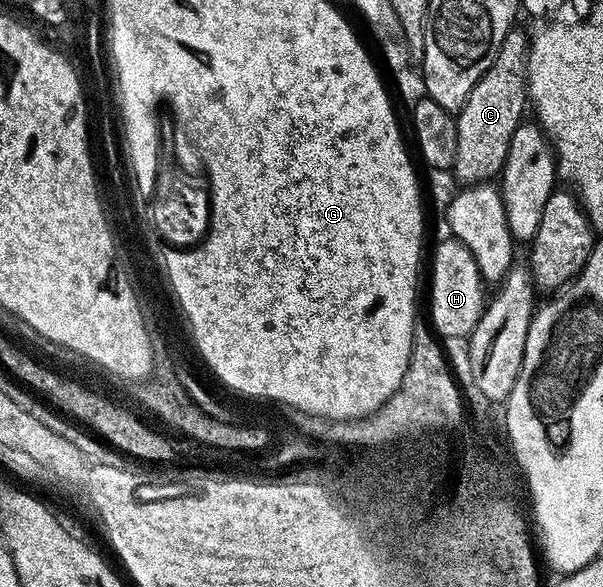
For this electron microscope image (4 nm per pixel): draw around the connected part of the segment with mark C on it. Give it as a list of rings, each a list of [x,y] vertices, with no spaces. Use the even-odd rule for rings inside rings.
[[[519,30],[508,32],[490,70],[486,70],[486,74],[478,78],[474,90],[470,90],[468,101],[456,116],[458,148],[451,171],[456,172],[461,185],[475,186],[491,181],[504,170],[506,154],[510,150],[510,138],[525,119],[526,55],[529,43],[529,37],[524,37]]]

